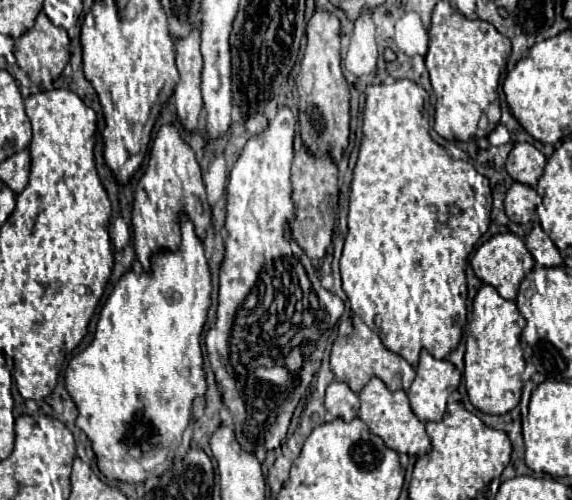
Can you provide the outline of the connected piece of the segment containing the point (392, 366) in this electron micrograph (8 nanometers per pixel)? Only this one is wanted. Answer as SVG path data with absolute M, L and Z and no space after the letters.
M351 315L351 317L345 317L339 321L337 339L331 349L331 371L337 381L347 383L355 393L359 393L363 389L363 385L369 383L371 377L379 377L391 391L399 391L399 389L409 391L409 387L415 379L415 369L401 355L389 351L381 343L377 333L371 331L363 323L363 319L359 319L357 315Z

